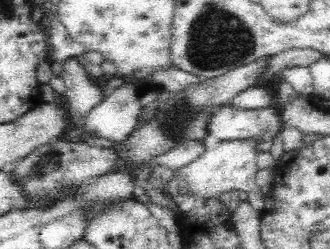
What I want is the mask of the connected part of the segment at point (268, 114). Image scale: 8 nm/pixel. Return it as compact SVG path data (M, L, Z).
M225 104L213 109L207 119L205 140L208 147L215 147L222 141L234 139L262 139L267 146L279 133L280 112L273 107L261 109L239 109L232 104Z

